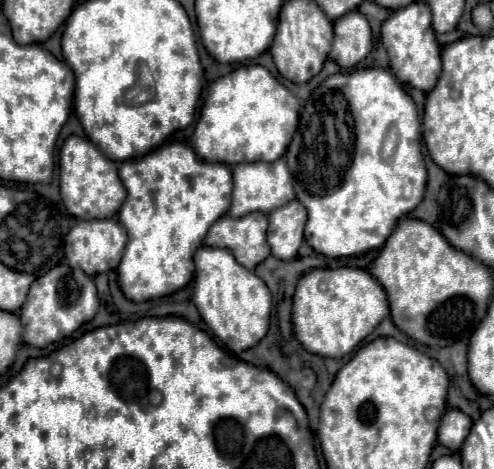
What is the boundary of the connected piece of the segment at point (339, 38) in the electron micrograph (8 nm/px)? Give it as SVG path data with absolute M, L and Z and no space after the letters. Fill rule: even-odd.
M348 12L334 22L334 42L330 58L340 68L352 68L362 62L372 50L372 32L364 14Z

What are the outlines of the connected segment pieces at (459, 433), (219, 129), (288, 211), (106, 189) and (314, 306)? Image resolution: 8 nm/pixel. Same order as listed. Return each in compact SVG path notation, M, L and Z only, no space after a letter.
M450 408L446 414L444 414L444 420L440 422L440 428L438 428L438 442L446 448L450 448L452 452L458 452L462 442L466 440L468 432L472 428L472 420L456 410L456 408Z
M250 64L214 80L202 104L200 118L194 128L192 148L208 162L234 166L240 162L272 162L286 154L286 148L298 128L300 102L288 92L268 68Z
M292 200L284 208L276 208L268 214L268 244L272 256L278 260L292 260L304 240L304 224L308 220L306 208Z
M70 136L60 150L60 194L66 210L80 220L114 218L126 198L126 188L118 178L118 164L108 160L88 138Z
M358 267L314 268L300 278L292 304L296 338L308 352L328 358L350 354L388 314L384 288L369 271Z

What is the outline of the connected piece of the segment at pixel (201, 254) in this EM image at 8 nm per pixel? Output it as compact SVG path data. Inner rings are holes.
M198 248L196 256L196 276L194 276L194 294L192 302L196 304L202 320L210 330L224 342L232 354L240 354L256 346L268 332L272 296L262 278L246 270L236 262L232 252L224 248Z

